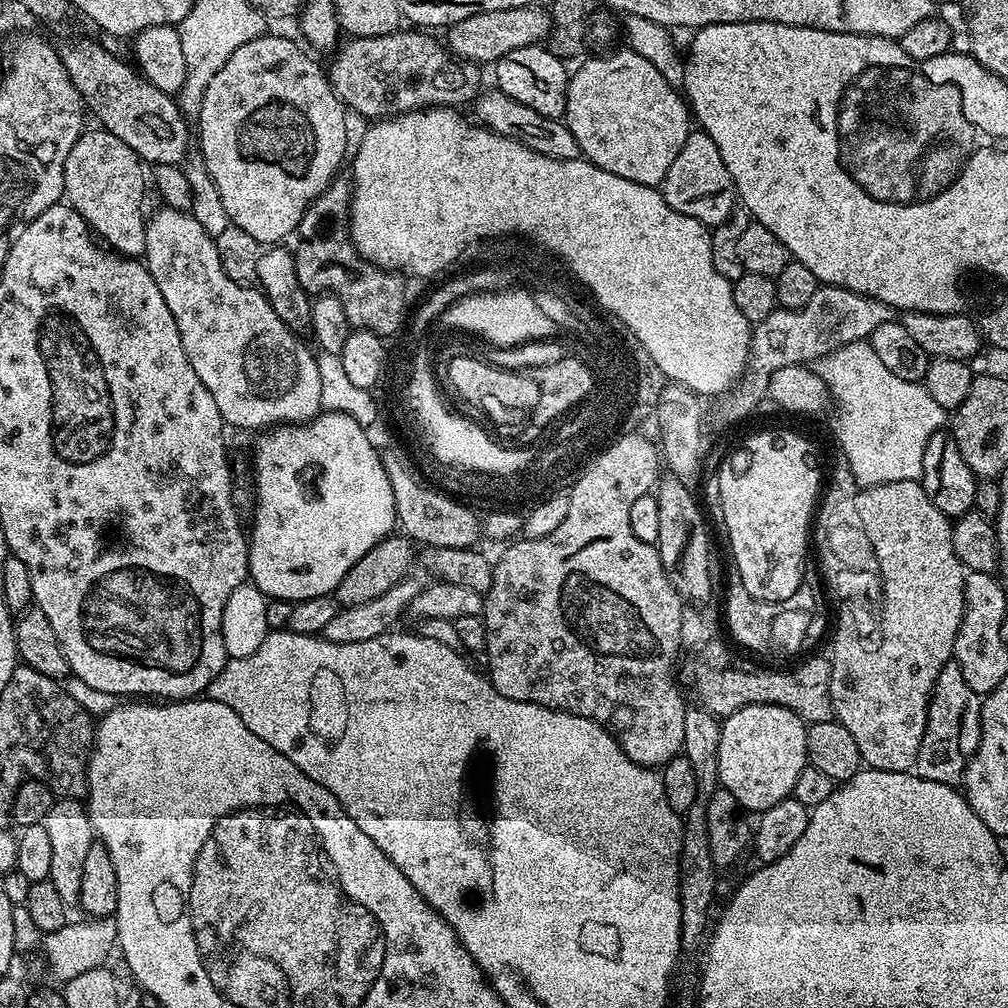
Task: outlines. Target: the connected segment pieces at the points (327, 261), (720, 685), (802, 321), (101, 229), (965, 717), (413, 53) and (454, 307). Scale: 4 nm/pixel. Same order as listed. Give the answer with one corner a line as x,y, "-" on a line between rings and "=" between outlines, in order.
333,179
328,189
304,211
298,229
300,245
294,248
297,278
309,294
337,296
353,329
365,328
378,338
395,337
399,333
396,331
406,324
404,307
408,304
408,296
404,293
405,277
380,268
358,254
350,231
352,186
347,179
340,179
=
812,656
809,660
801,662
797,668
792,668
789,672
747,672
744,668
729,666
723,670
708,670
696,680
696,692
700,695
698,704
701,708
713,713
717,718
723,718
742,710
751,704
777,704
783,708
794,710
801,720
805,722
815,722
817,720
831,720
832,699
830,698
830,682
832,681
832,666
827,659
820,656
=
821,285
806,307
777,307
769,317
753,327
753,342
745,371
756,368
756,374
770,378
782,366
816,362
837,348
869,339
882,322
893,319
893,316
894,310
877,299
844,287
=
103,130
95,131
81,132
66,158
64,196
113,253
125,258
143,257
146,250
145,165
139,154
122,142
122,138
114,138
114,134
=
950,662
942,666
942,674
938,674
928,698
926,730
922,734
922,746
918,746
915,775
922,780
950,785
955,785
963,777
967,764
978,750
982,734
981,701
981,697
966,686
959,664
=
404,31
374,38
358,36
349,39
349,44
339,45
337,56
332,65
327,65
326,71
340,101
360,116
372,116
368,118
387,118
429,106
471,105
480,84
481,65
452,55
427,31
=
506,288
491,293
466,294
452,303
442,315
442,323
450,330
460,330
482,336
499,349
524,346
529,342
541,341
554,326
544,312
541,303
519,288

